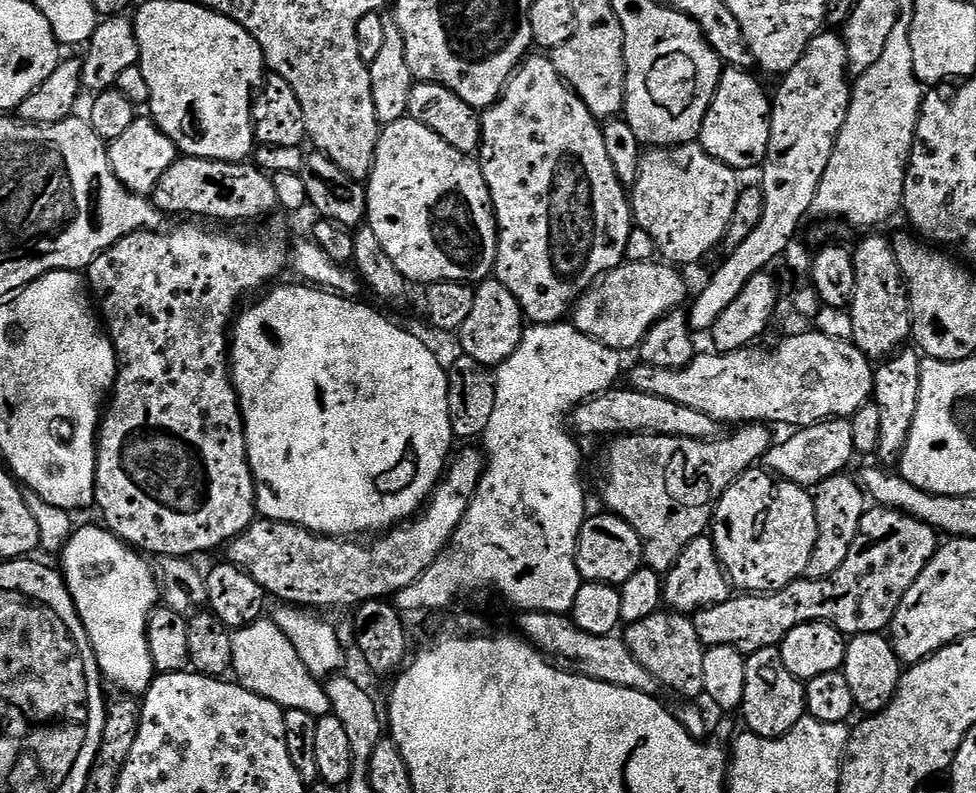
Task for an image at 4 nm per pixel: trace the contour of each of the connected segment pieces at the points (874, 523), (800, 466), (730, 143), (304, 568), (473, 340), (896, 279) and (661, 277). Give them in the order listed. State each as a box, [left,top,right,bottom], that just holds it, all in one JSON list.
[[694,507,938,654],[762,418,857,489],[698,66,772,170],[226,446,486,610],[458,278,525,366],[847,234,912,362],[570,262,688,354]]

